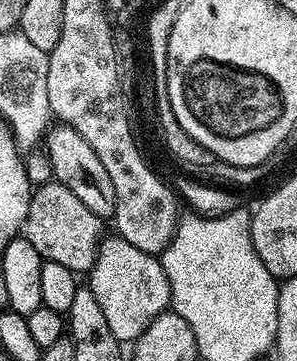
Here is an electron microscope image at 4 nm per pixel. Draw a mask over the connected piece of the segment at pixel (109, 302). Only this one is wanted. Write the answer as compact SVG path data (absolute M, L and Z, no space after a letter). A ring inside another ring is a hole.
M118 233L109 235L100 242L99 252L95 254L95 264L89 272L89 286L93 297L97 297L97 305L101 305L101 313L105 313L105 322L113 332L113 337L117 337L120 344L131 345L153 319L171 307L171 290L162 262L156 256L137 249L137 245L129 245L129 241L125 241Z

